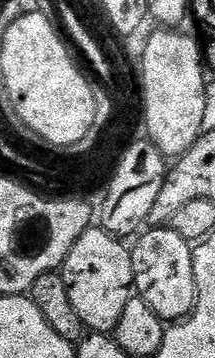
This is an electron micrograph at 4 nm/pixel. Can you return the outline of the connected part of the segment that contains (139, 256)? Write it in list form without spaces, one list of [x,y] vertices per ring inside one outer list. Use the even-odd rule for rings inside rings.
[[[153,226],[142,231],[136,237],[137,245],[132,245],[131,270],[133,271],[133,286],[136,295],[141,297],[159,318],[166,322],[180,322],[193,313],[197,301],[197,283],[195,282],[195,262],[193,261],[194,245],[183,238],[172,226]]]

